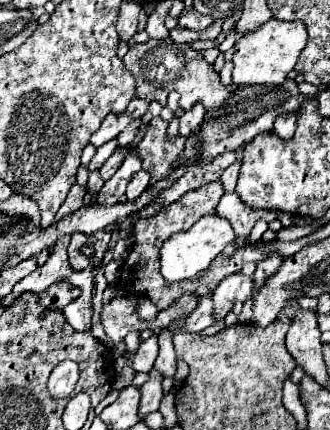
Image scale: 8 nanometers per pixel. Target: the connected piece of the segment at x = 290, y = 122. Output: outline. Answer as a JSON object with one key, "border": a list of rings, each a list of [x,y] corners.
{"border":[[[281,114],[281,116],[275,120],[273,132],[275,132],[279,138],[289,140],[289,138],[293,138],[293,134],[295,134],[295,126],[297,126],[297,116],[295,116],[295,114]]]}

